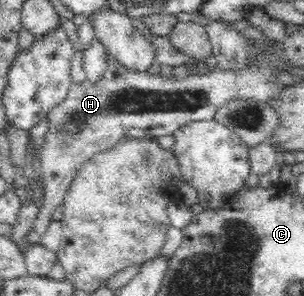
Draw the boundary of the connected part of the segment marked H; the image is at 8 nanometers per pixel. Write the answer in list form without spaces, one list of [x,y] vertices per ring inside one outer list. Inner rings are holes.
[[[105,48],[108,55],[108,65],[106,66],[103,78],[94,84],[83,83],[74,84],[69,93],[64,97],[65,101],[53,107],[46,115],[49,120],[49,129],[44,135],[44,144],[42,145],[40,163],[41,175],[44,177],[44,197],[41,201],[40,210],[31,223],[29,231],[25,233],[23,241],[17,244],[21,256],[34,245],[41,241],[42,235],[46,232],[48,225],[51,223],[52,213],[55,208],[63,203],[65,194],[69,186],[73,183],[75,176],[81,170],[81,167],[95,155],[115,147],[115,144],[123,138],[126,131],[131,128],[142,129],[150,137],[161,137],[163,135],[172,135],[173,131],[183,127],[190,121],[203,121],[214,119],[216,111],[231,103],[232,101],[263,101],[268,102],[271,99],[277,99],[277,95],[287,87],[276,79],[278,71],[273,66],[261,66],[259,62],[248,64],[243,70],[219,70],[208,69],[205,74],[190,74],[185,79],[175,79],[174,76],[162,77],[161,74],[152,75],[149,72],[137,72],[127,70],[121,66]]]

